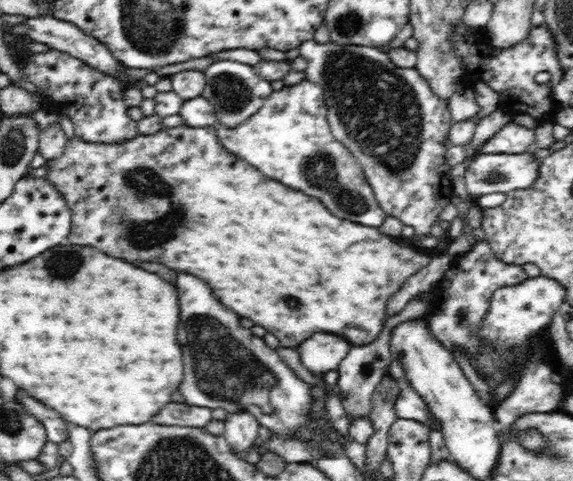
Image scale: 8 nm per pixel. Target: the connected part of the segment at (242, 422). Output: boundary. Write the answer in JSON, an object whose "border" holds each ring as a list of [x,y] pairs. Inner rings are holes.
{"border":[[[228,412],[223,422],[225,430],[222,436],[234,451],[241,452],[255,445],[260,424],[254,415],[248,412]]]}

